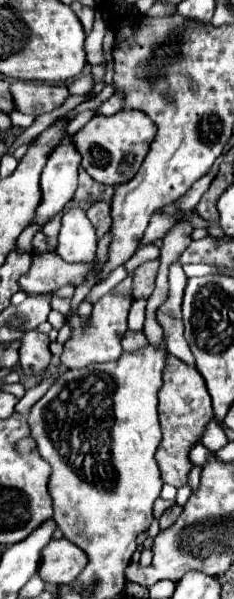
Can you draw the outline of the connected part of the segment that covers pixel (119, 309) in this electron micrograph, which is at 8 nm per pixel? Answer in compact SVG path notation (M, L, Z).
M107 293L103 295L95 305L93 305L93 313L91 313L91 323L89 327L81 327L79 317L73 313L69 317L69 323L73 325L73 333L65 343L65 351L61 355L61 363L69 369L79 369L79 367L87 367L91 363L107 363L107 361L117 361L121 355L121 337L127 331L127 313L129 307L133 303L133 297L125 297L125 295L117 295L117 293Z

